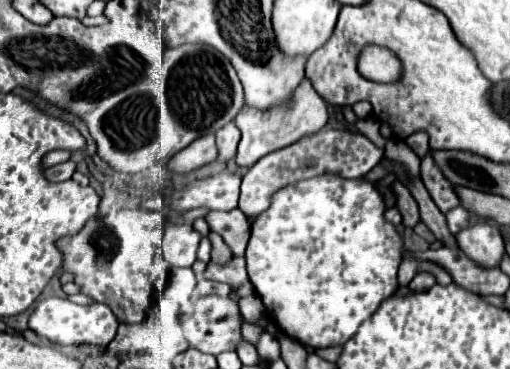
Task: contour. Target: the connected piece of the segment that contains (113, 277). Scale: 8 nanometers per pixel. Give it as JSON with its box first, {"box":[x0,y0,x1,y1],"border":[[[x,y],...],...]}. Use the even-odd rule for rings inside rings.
{"box":[58,210,170,322],"border":[[[122,210],[104,218],[94,218],[78,236],[58,242],[60,250],[64,250],[62,268],[74,272],[74,282],[82,292],[96,302],[108,304],[120,322],[140,322],[146,318],[152,294],[156,292],[154,277],[155,282],[164,285],[170,270],[162,256],[164,224],[164,214],[152,210]]]}

